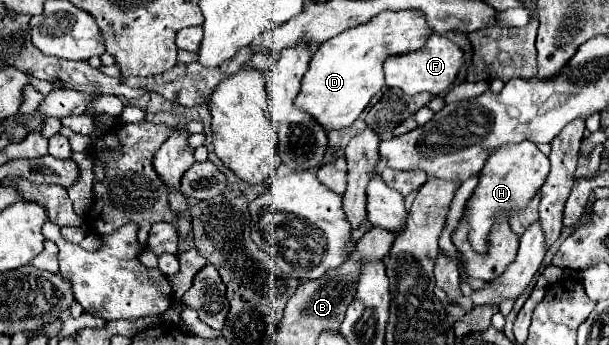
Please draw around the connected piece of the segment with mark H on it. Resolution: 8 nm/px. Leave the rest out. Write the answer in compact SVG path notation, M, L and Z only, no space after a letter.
M524 140L520 144L506 144L492 150L484 168L478 176L478 186L474 188L470 200L466 202L464 220L468 224L468 242L474 252L488 252L490 230L500 216L512 218L516 212L524 210L528 202L540 192L550 172L548 156L538 150L536 144Z

